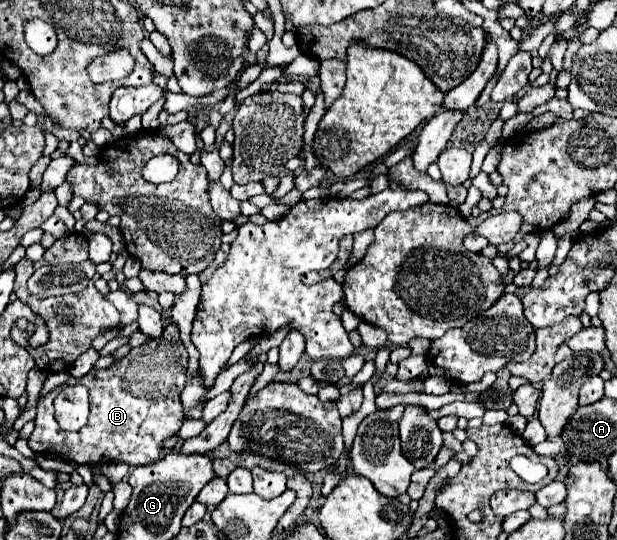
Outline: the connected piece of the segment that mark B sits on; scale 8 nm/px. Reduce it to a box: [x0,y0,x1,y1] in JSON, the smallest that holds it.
[28,325,188,467]

